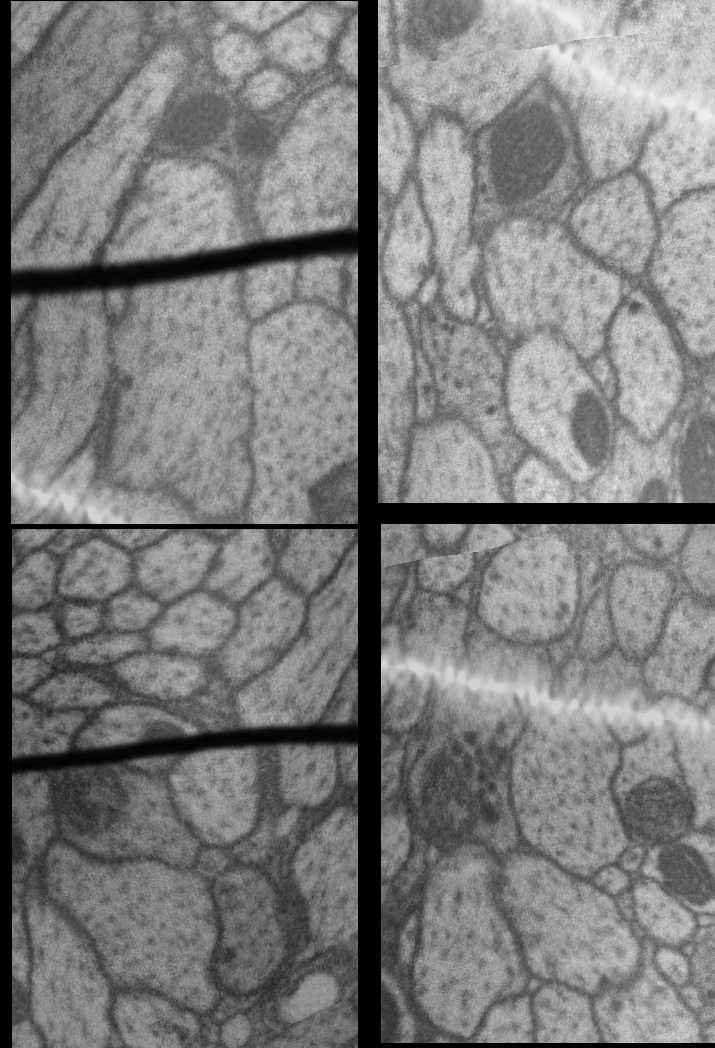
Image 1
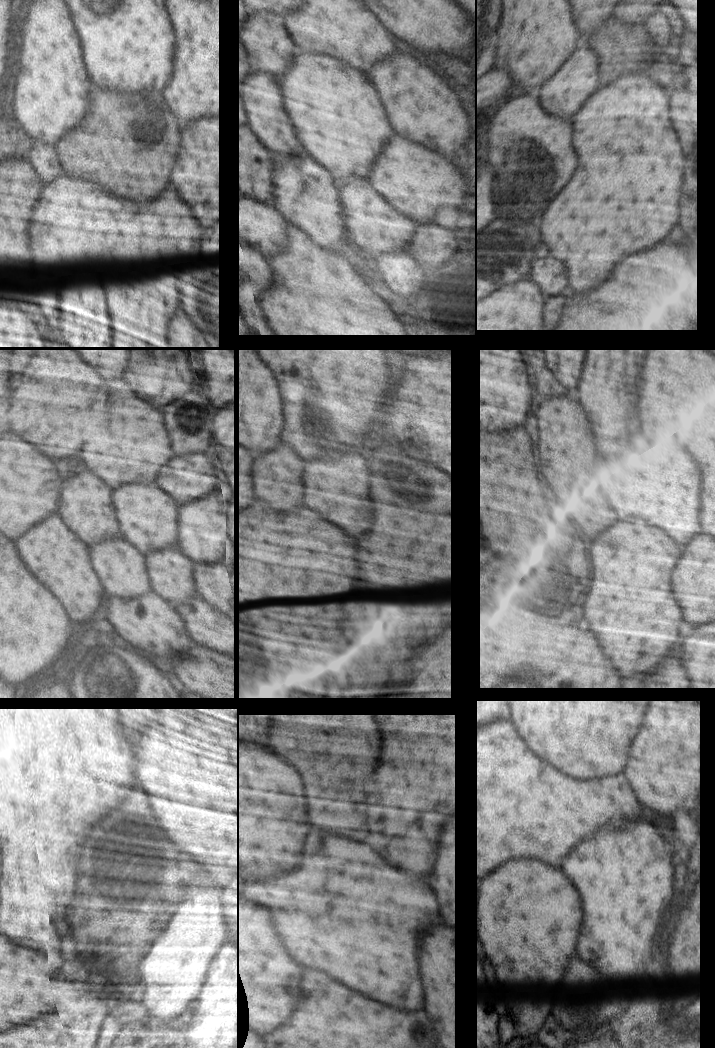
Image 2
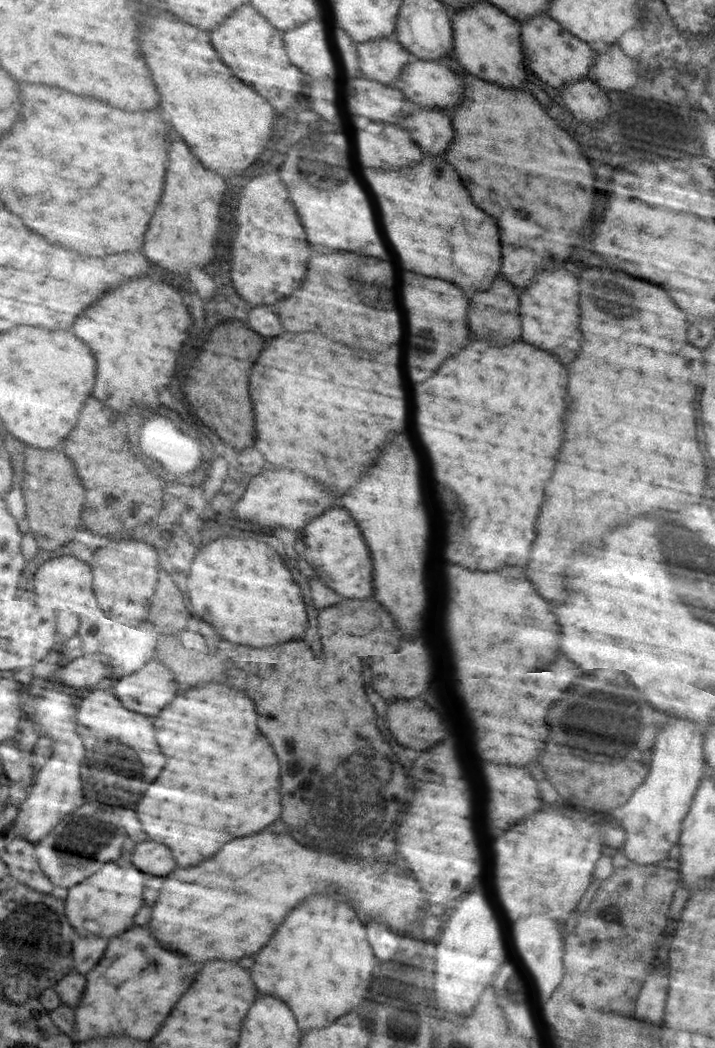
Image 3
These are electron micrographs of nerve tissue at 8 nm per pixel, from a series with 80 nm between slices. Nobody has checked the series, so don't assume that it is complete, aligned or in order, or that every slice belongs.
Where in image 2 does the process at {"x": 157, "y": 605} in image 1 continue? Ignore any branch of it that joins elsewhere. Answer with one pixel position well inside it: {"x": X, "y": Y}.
{"x": 172, "y": 573}

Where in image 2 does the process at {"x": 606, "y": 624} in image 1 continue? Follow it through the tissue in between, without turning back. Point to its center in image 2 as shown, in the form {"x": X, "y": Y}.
{"x": 640, "y": 0}

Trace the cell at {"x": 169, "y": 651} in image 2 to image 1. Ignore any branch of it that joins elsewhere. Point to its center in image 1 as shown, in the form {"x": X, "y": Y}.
{"x": 162, "y": 677}

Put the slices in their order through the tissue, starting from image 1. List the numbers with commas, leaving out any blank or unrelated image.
1, 3, 2

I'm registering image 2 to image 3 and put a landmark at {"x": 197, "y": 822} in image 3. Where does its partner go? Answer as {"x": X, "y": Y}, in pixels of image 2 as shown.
{"x": 598, "y": 231}

